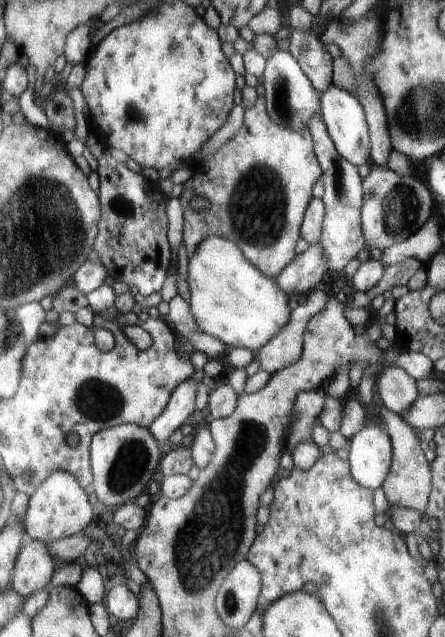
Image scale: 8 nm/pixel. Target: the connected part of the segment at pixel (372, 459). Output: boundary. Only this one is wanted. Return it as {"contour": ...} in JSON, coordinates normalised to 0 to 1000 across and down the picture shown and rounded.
{"contour":[[[825,664],[782,694],[793,750],[843,769],[858,763],[881,730],[879,689],[847,667]]]}

